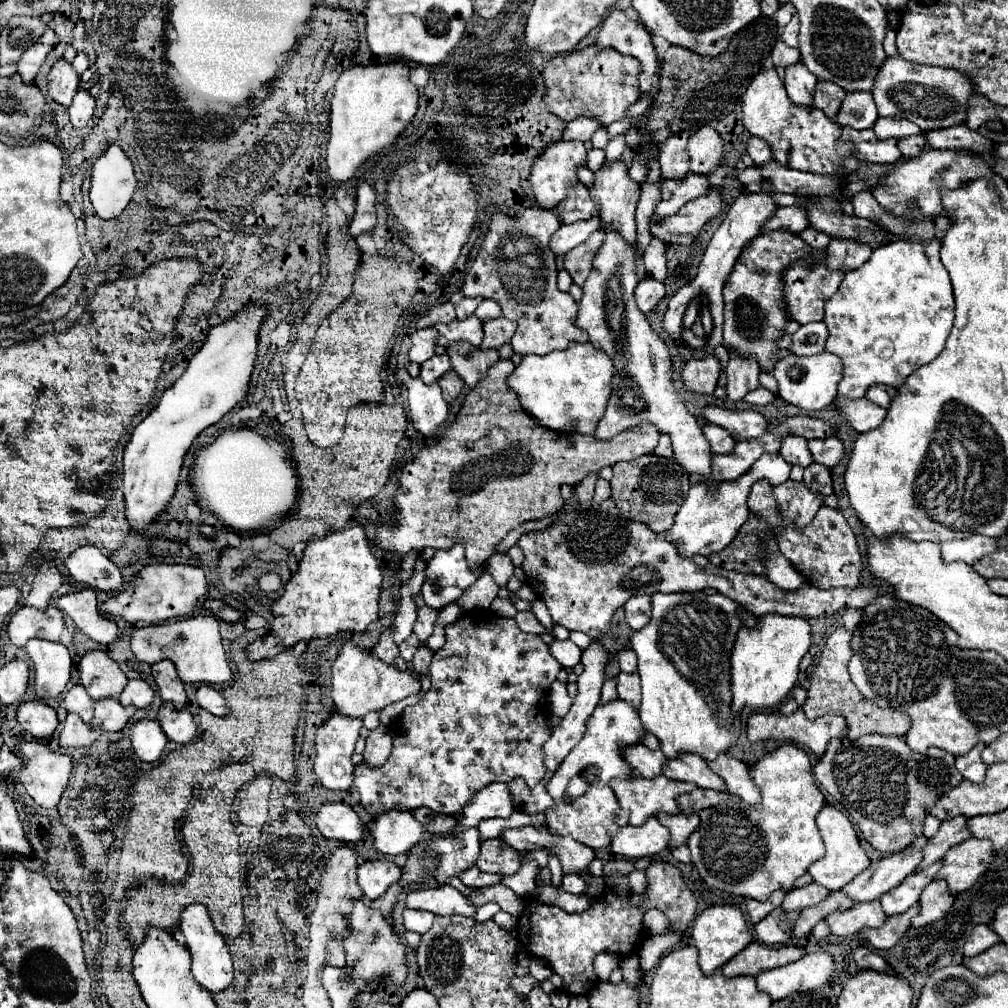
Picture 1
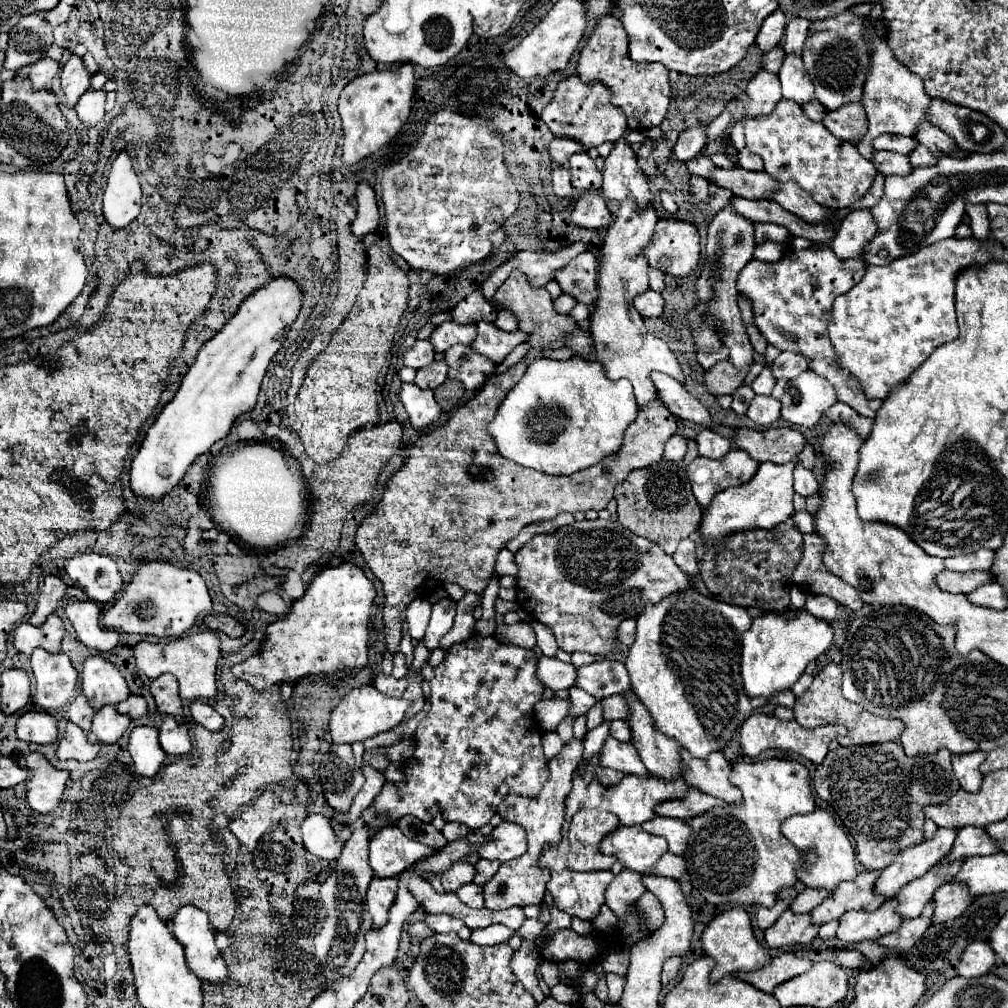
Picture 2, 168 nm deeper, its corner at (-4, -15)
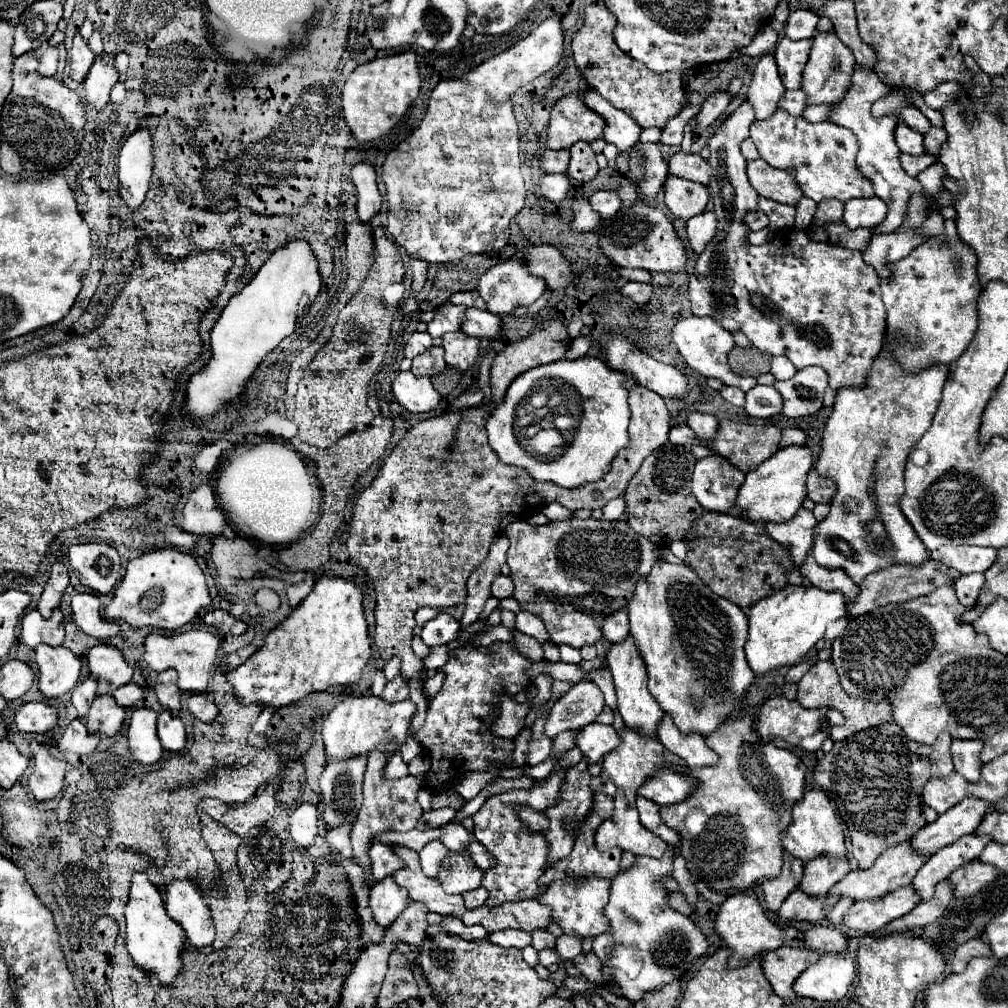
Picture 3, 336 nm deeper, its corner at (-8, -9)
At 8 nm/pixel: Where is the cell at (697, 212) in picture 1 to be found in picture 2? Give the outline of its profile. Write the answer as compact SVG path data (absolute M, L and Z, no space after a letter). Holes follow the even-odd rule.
M659 219L643 255L647 255L651 267L667 275L685 277L699 263L699 233L691 223Z

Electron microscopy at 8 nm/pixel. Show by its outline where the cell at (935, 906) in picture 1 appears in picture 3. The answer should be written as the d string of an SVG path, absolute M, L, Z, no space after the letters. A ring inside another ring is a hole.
M971 861L949 875L953 897L973 897L985 885L989 885L999 873L991 865L983 865L979 861Z

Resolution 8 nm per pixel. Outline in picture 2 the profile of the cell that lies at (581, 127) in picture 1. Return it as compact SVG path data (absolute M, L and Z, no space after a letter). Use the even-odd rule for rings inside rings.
M553 139L549 143L549 153L551 153L551 161L557 165L565 165L569 161L569 157L577 151L581 151L585 147L579 147L575 141L571 139Z

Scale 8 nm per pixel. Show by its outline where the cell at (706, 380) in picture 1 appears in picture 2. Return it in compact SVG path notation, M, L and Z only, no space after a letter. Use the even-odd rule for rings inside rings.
M729 359L719 361L711 371L705 373L705 385L713 395L731 395L737 387L743 385L749 369L735 369Z

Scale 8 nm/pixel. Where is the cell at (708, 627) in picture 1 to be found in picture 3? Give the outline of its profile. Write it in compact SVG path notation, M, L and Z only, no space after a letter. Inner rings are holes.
M671 563L655 565L649 577L639 581L627 611L631 637L635 639L635 647L649 673L649 693L673 719L681 733L699 733L703 737L711 735L721 721L729 719L731 713L743 705L747 689L755 683L755 675L751 673L743 653L749 629L747 615L735 603L715 595L707 585L703 585L693 569ZM697 703L703 703L703 709L699 709Z

